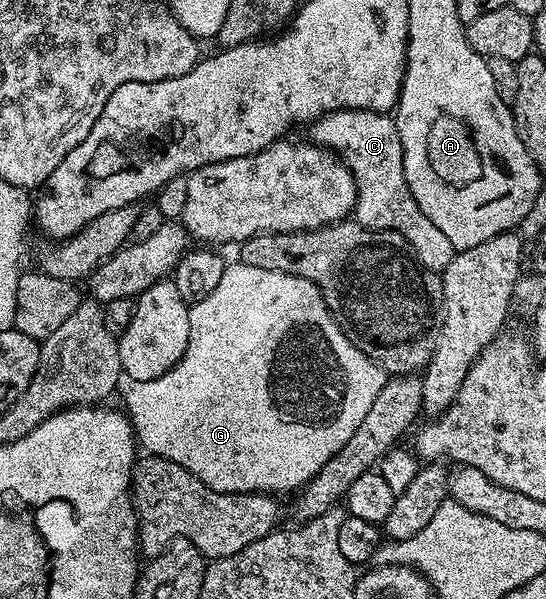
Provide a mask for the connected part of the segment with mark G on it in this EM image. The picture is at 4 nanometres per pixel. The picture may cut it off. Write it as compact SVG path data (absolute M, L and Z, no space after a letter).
M241 262L231 263L226 269L220 286L212 294L201 297L192 308L192 330L194 337L191 348L169 372L156 376L153 380L135 380L121 385L122 400L125 407L140 427L140 438L150 454L158 458L175 460L178 464L197 472L204 481L218 492L268 492L283 494L293 488L301 489L310 483L313 476L329 462L338 451L354 437L354 431L364 422L368 410L376 402L384 383L384 372L373 355L361 352L357 343L346 337L344 329L338 325L336 317L326 305L327 297L315 281L300 278L291 272L277 272Z

